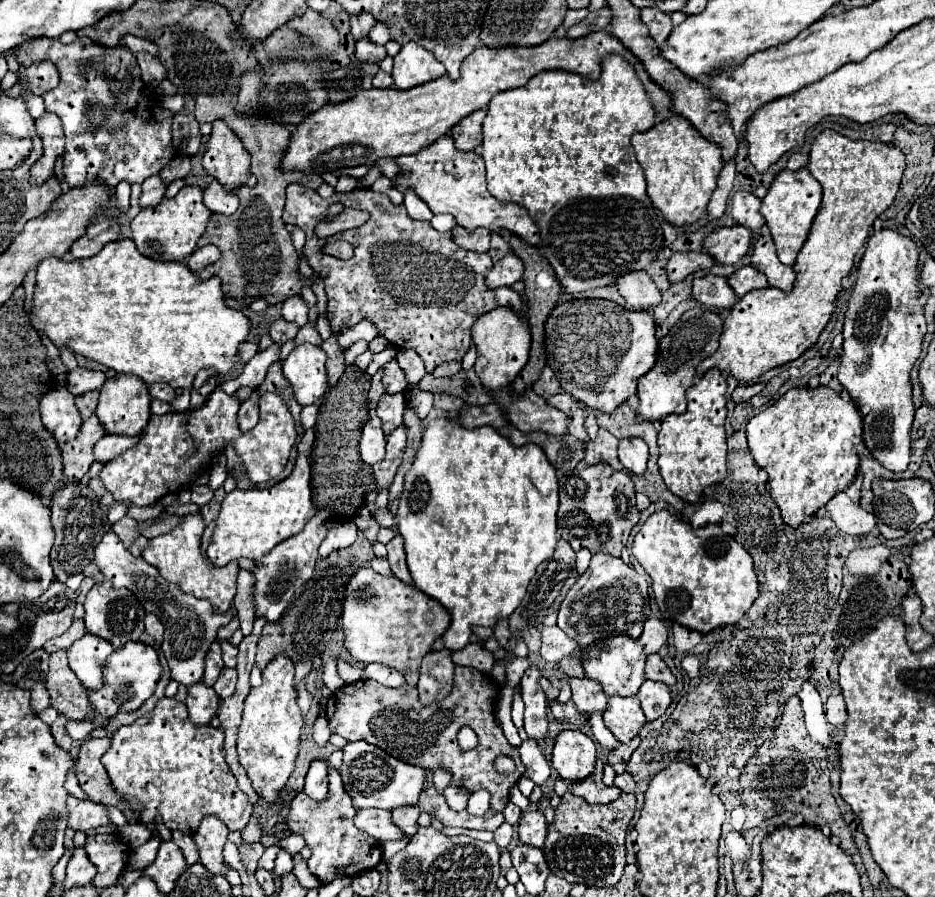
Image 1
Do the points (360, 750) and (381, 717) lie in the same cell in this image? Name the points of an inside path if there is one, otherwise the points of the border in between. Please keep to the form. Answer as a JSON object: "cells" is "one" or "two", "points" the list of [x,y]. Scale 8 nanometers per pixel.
{"cells":"two","points":[[349,742],[366,741],[366,743],[383,749],[388,755],[404,761],[404,763],[417,765],[425,770]]}

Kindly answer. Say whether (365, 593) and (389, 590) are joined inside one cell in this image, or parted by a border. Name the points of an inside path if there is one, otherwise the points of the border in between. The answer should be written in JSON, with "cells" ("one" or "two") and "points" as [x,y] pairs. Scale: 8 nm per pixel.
{"cells":"one","points":[[377,587]]}

